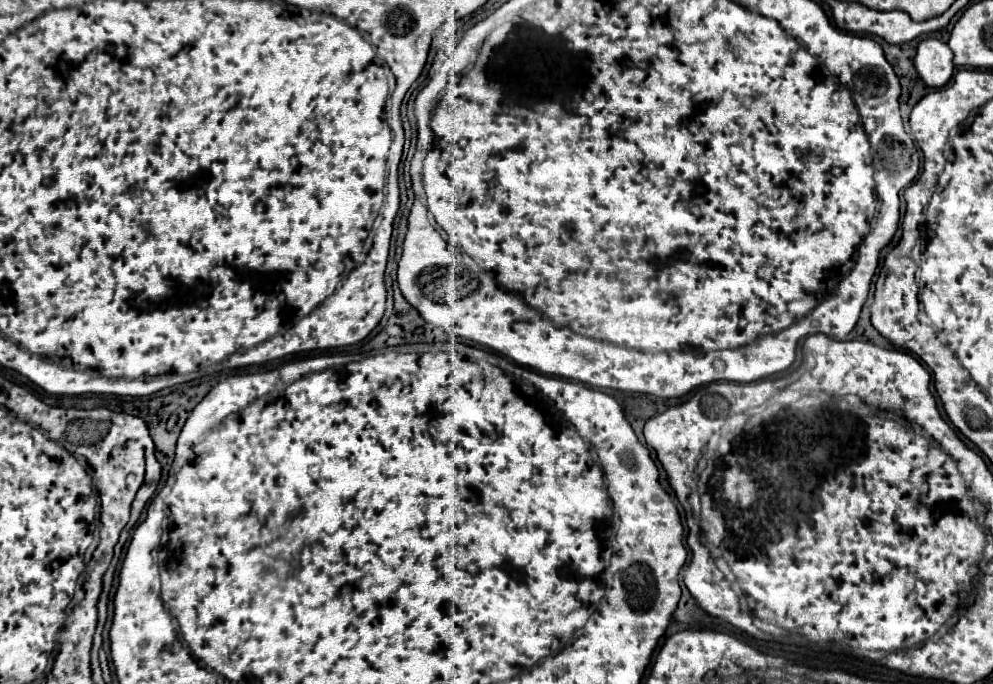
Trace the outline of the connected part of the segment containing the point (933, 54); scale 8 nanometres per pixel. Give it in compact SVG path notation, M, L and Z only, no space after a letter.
M924 39L918 45L914 67L916 67L918 77L928 87L944 87L954 73L952 51L946 43L938 39Z

